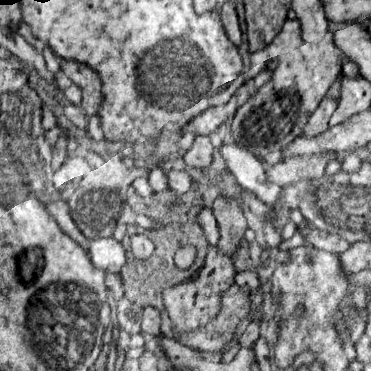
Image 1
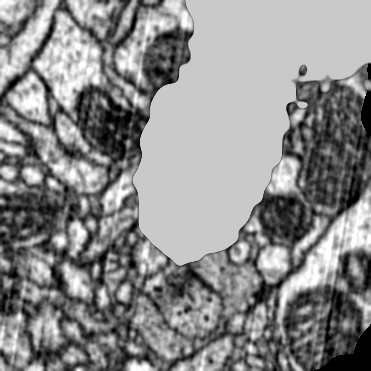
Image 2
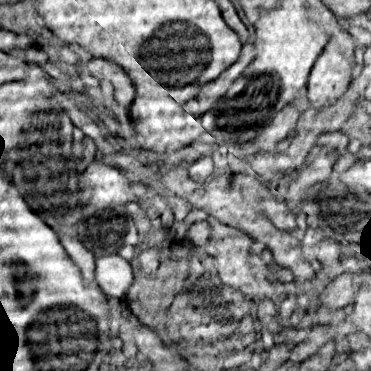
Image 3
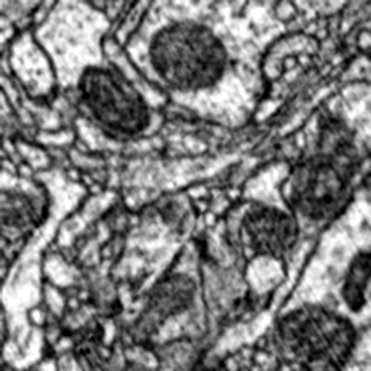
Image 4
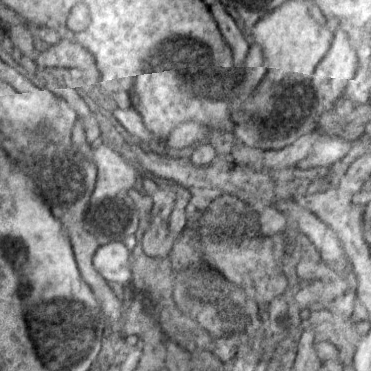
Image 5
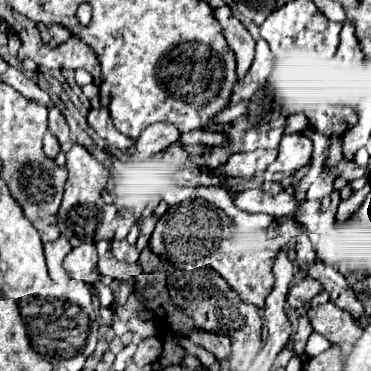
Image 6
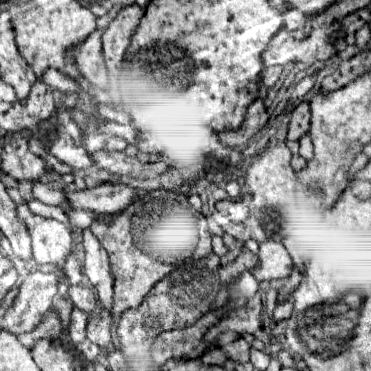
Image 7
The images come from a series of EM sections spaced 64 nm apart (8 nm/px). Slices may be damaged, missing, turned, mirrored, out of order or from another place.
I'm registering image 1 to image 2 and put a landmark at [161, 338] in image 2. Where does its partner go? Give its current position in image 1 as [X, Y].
[223, 331]

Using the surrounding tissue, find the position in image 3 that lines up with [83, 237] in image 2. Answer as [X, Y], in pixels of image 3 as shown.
[303, 249]

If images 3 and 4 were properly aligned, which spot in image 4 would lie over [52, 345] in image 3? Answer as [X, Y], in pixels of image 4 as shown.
[325, 345]

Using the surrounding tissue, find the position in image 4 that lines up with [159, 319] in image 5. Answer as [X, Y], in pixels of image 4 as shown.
[219, 331]

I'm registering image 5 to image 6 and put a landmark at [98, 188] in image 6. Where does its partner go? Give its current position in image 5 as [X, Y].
[128, 185]

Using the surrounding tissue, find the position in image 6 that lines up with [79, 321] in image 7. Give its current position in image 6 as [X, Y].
[304, 318]

